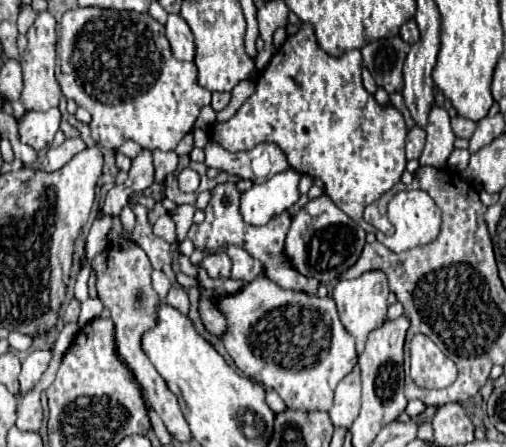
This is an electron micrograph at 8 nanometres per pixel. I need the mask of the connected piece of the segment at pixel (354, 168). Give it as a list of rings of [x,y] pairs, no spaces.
[[[303,24],[297,34],[289,36],[283,46],[275,52],[269,66],[259,74],[255,92],[243,102],[243,106],[237,110],[237,114],[227,120],[213,124],[211,138],[215,138],[223,148],[229,152],[241,152],[251,150],[261,142],[277,144],[293,170],[307,174],[311,178],[319,178],[325,184],[325,192],[329,198],[357,224],[361,224],[367,232],[373,232],[379,242],[383,242],[393,252],[403,252],[403,246],[399,238],[389,238],[377,228],[367,226],[363,220],[363,210],[367,204],[375,202],[381,194],[385,194],[393,184],[399,182],[403,170],[405,170],[405,122],[399,110],[393,106],[379,106],[375,98],[363,88],[361,84],[361,52],[351,50],[343,56],[329,56],[325,54],[313,34],[313,28],[309,24]]]

